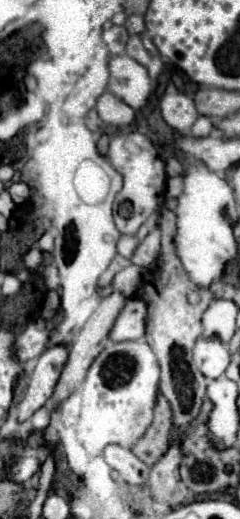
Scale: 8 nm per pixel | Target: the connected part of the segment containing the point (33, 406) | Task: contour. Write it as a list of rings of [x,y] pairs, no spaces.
[[[54,344],[42,352],[36,368],[28,378],[28,388],[24,392],[24,398],[18,404],[20,422],[28,420],[38,408],[48,404],[66,360],[68,360],[66,344]]]

